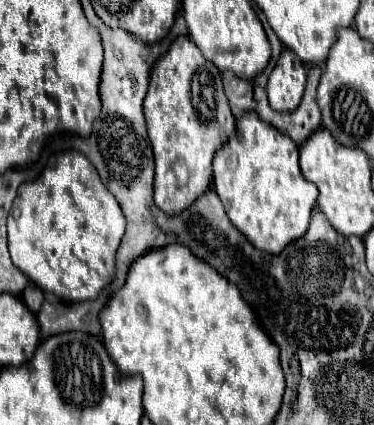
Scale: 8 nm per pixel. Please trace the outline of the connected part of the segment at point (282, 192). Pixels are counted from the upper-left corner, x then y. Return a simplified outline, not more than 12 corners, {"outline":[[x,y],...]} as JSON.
{"outline":[[257,114],[213,158],[231,224],[269,254],[305,234],[317,186]]}

